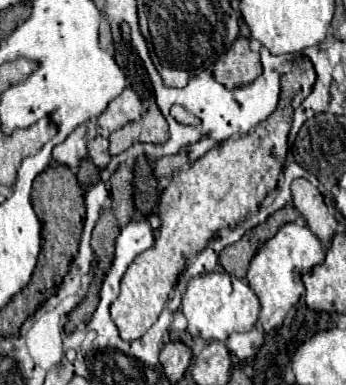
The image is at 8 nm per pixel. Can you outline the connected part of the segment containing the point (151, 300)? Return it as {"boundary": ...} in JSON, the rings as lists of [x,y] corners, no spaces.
{"boundary":[[[282,99],[276,111],[254,131],[238,139],[222,141],[202,159],[194,161],[188,171],[172,177],[158,203],[158,215],[162,221],[160,235],[156,235],[154,245],[140,253],[128,267],[122,277],[122,291],[110,305],[112,319],[124,341],[142,337],[154,325],[168,301],[178,273],[186,267],[190,257],[196,257],[202,249],[206,249],[208,241],[220,229],[232,227],[248,213],[258,211],[264,197],[276,187],[282,171],[282,157],[274,155],[274,143],[288,143],[288,127],[292,127],[292,105],[290,99]]]}

